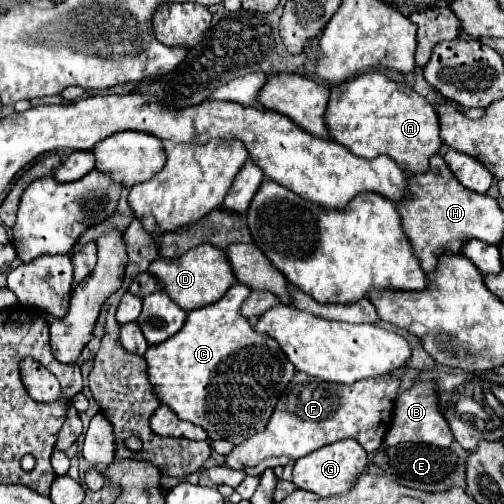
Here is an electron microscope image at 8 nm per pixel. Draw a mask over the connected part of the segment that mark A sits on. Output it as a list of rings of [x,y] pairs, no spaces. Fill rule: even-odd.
[[[366,72],[356,76],[354,80],[348,80],[346,84],[334,86],[326,110],[326,124],[332,134],[332,140],[346,146],[352,154],[360,158],[376,158],[380,154],[388,154],[392,160],[398,162],[398,166],[402,166],[402,170],[410,174],[426,172],[430,156],[438,154],[442,146],[436,108],[424,96],[414,92],[410,86],[398,84],[388,76],[384,76],[382,72]]]

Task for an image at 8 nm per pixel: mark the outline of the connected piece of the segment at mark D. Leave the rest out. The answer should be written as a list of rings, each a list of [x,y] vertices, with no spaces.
[[[210,244],[196,246],[174,260],[160,256],[148,266],[148,272],[164,284],[164,292],[186,312],[216,302],[236,282],[234,274],[230,272],[230,264],[226,264],[224,250],[214,248]]]

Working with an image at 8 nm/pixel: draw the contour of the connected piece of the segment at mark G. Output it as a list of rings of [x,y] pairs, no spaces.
[[[346,438],[334,444],[328,444],[316,452],[312,452],[310,456],[302,456],[302,460],[298,460],[294,464],[294,484],[302,490],[314,492],[318,496],[334,496],[334,494],[342,494],[346,492],[346,488],[352,488],[354,480],[366,472],[368,466],[368,454],[366,450],[358,444],[358,440],[354,438]]]

